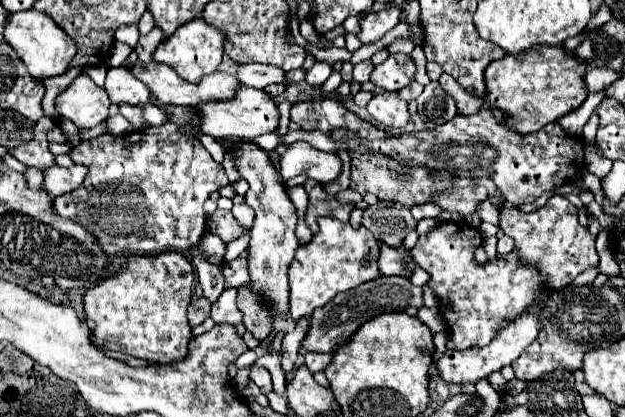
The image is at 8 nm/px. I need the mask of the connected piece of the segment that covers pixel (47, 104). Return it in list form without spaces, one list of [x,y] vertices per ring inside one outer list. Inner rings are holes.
[[[71,68],[71,70],[67,70],[61,76],[51,76],[51,78],[43,78],[41,80],[43,86],[45,86],[45,102],[43,102],[43,110],[45,112],[51,112],[51,116],[57,114],[55,98],[69,86],[69,82],[75,78],[77,72],[79,72],[79,68]]]

